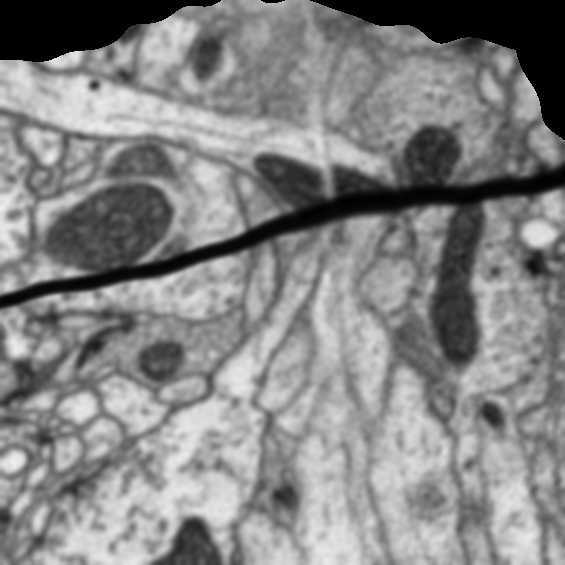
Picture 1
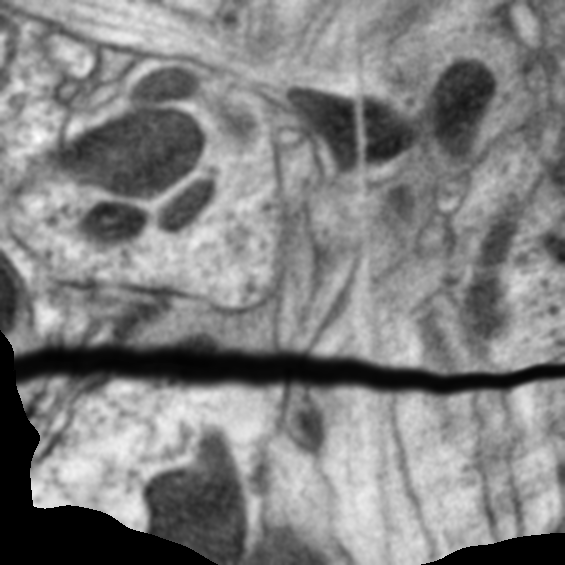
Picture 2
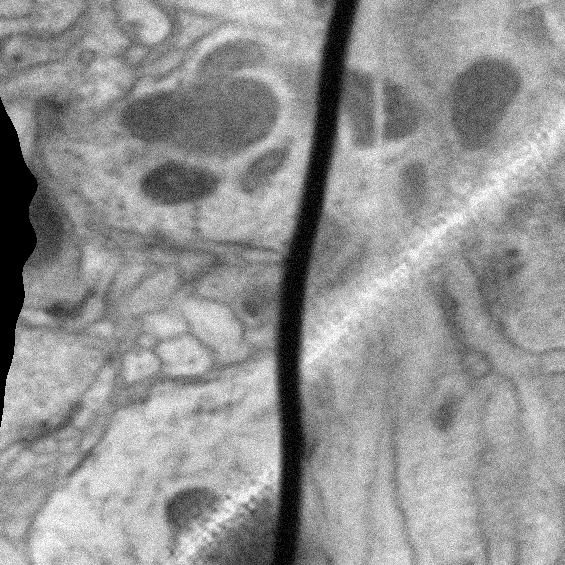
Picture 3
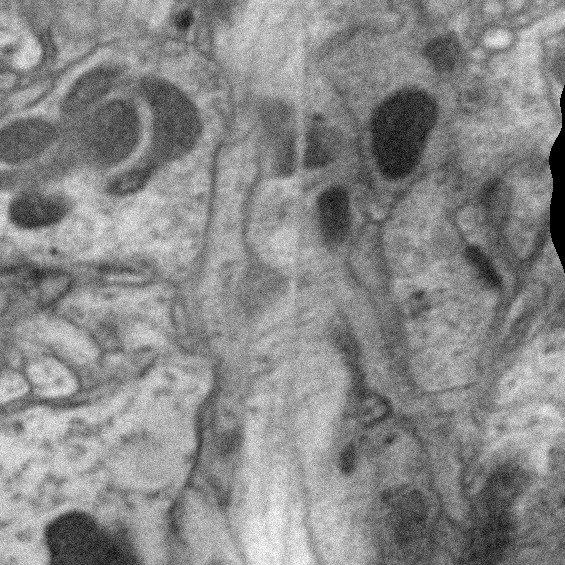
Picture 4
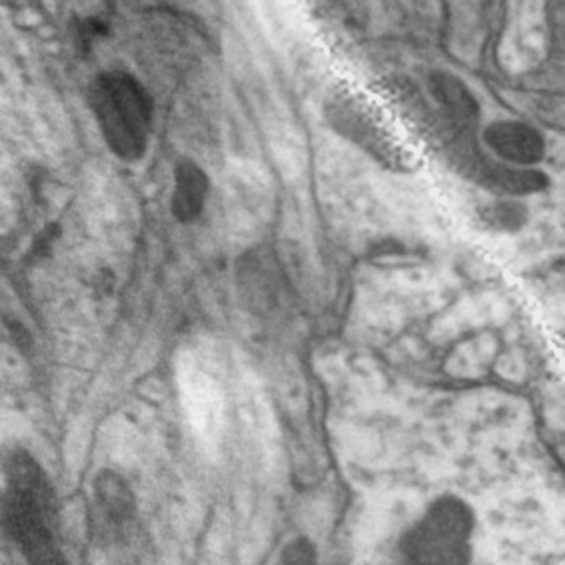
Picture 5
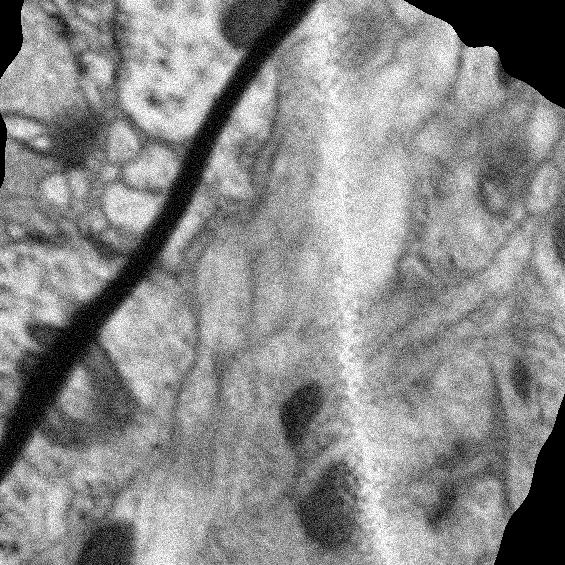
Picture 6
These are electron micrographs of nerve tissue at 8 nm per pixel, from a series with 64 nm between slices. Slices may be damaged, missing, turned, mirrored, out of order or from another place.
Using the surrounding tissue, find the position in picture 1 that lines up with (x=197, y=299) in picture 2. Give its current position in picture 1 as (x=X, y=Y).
(x=163, y=315)

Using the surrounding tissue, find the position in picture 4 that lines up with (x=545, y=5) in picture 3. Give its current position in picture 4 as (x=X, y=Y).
(x=460, y=30)

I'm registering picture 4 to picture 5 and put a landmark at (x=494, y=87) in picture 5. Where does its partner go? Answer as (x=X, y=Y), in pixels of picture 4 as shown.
(x=45, y=87)

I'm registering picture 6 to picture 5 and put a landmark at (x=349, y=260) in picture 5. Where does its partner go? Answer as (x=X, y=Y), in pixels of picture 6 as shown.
(x=183, y=278)

